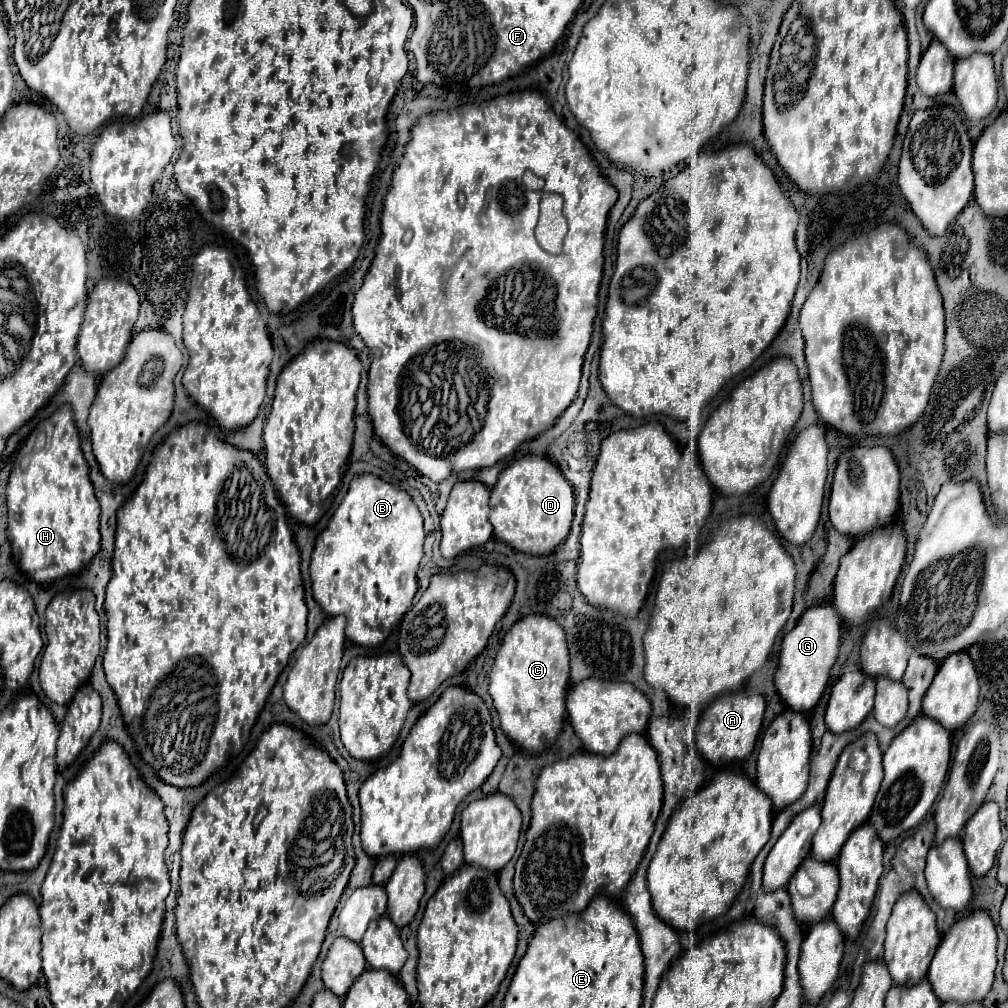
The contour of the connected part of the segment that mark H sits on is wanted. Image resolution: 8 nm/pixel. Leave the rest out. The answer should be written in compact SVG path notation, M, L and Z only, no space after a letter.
M68 406L42 420L24 442L24 446L20 446L16 464L8 480L6 496L8 538L12 542L12 556L20 564L20 568L38 584L48 584L70 574L80 574L82 568L88 566L100 552L100 504L88 478L88 464L82 456L78 428L76 424L72 424L72 412Z

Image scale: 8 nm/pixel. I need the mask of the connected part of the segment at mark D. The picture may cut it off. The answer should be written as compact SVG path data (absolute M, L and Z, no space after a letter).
M524 456L516 458L506 470L502 470L496 486L490 494L490 524L494 526L494 536L518 552L530 556L546 556L552 554L570 534L574 516L574 492L568 480L562 476L560 468L552 464L552 460L542 456Z

